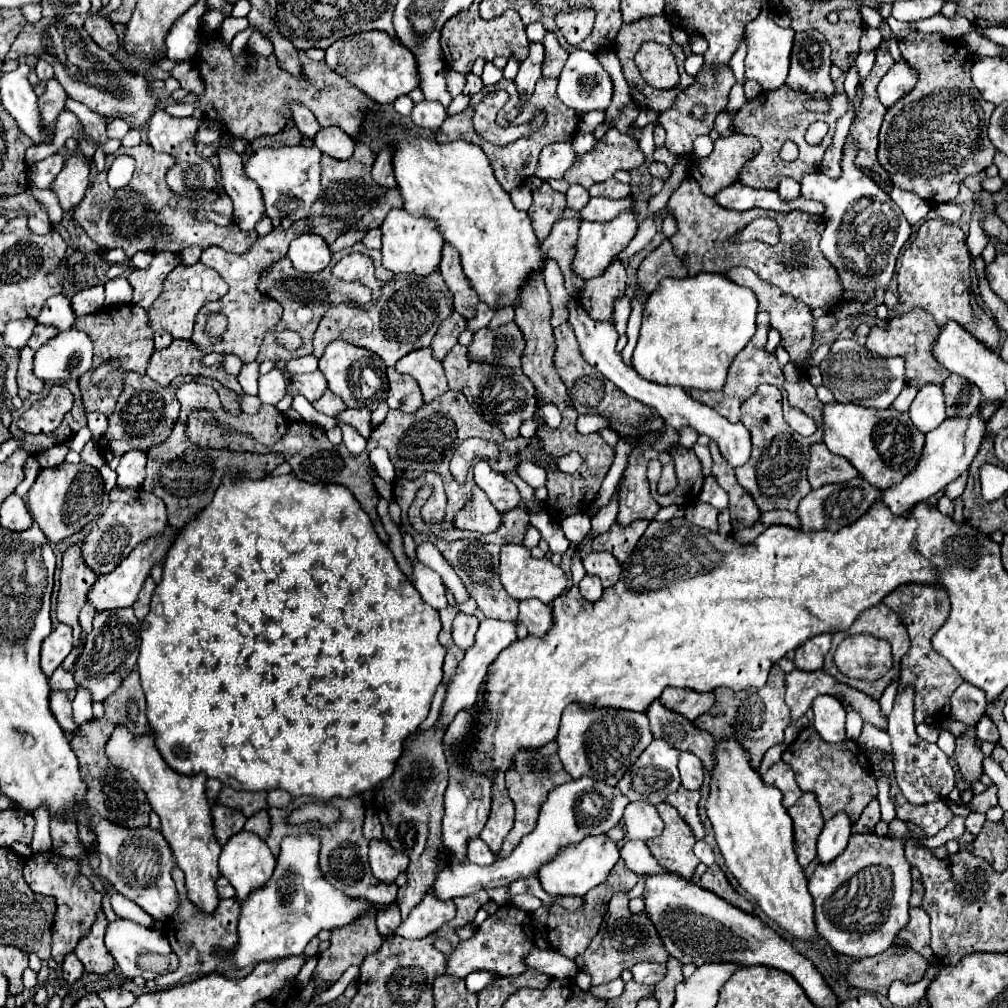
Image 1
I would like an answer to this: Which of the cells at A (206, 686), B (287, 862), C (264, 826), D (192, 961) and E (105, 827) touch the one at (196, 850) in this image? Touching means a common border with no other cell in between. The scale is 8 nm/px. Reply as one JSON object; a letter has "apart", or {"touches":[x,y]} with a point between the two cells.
{"A":{"touches":[167,762]},"B":"apart","C":"apart","D":{"touches":[190,899]},"E":{"touches":[168,846]}}

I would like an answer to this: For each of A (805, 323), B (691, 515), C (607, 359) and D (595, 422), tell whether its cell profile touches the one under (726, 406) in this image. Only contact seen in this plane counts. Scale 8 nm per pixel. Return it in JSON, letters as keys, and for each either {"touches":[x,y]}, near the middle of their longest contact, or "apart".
{"A":{"touches":[769,316]},"B":"apart","C":{"touches":[711,407]},"D":"apart"}

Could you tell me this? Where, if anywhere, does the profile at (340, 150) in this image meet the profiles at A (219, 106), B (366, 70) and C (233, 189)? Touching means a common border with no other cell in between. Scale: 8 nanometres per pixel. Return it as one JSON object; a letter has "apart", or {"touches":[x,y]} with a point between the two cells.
{"A":{"touches":[342,130]},"B":"apart","C":"apart"}

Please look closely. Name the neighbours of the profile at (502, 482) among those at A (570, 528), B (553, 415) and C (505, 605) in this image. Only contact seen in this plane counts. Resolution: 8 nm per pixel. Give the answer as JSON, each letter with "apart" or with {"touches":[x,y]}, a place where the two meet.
{"A":"apart","B":"apart","C":{"touches":[511,508]}}

